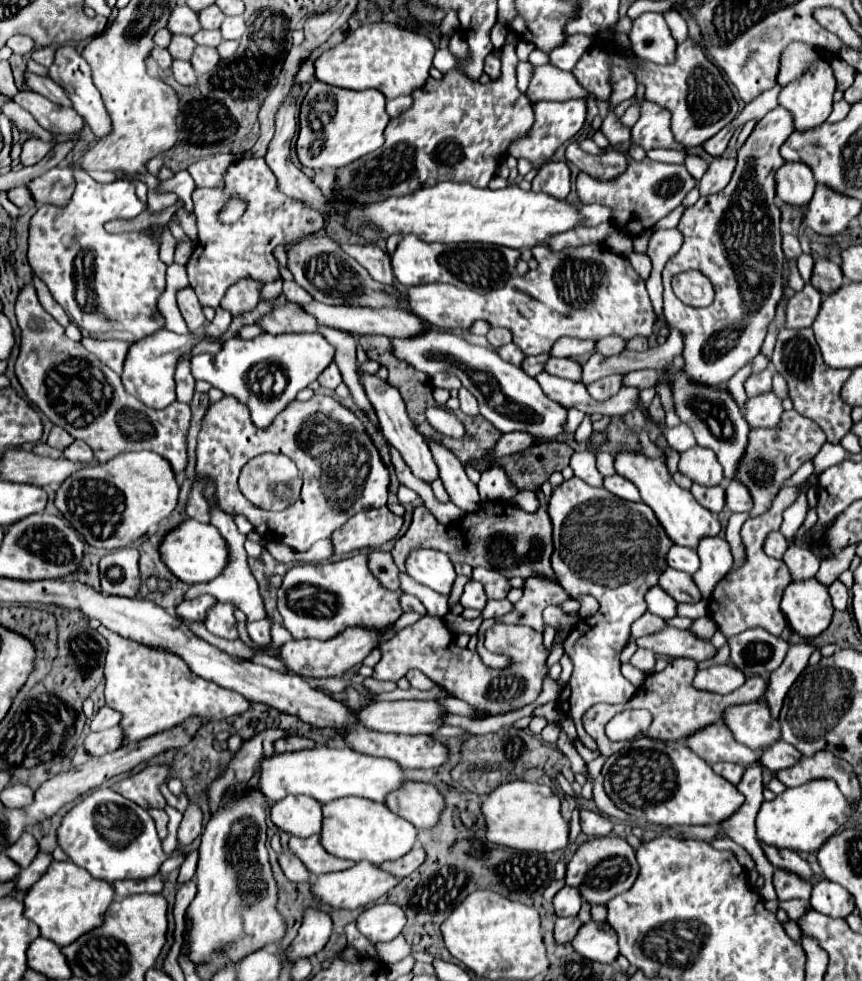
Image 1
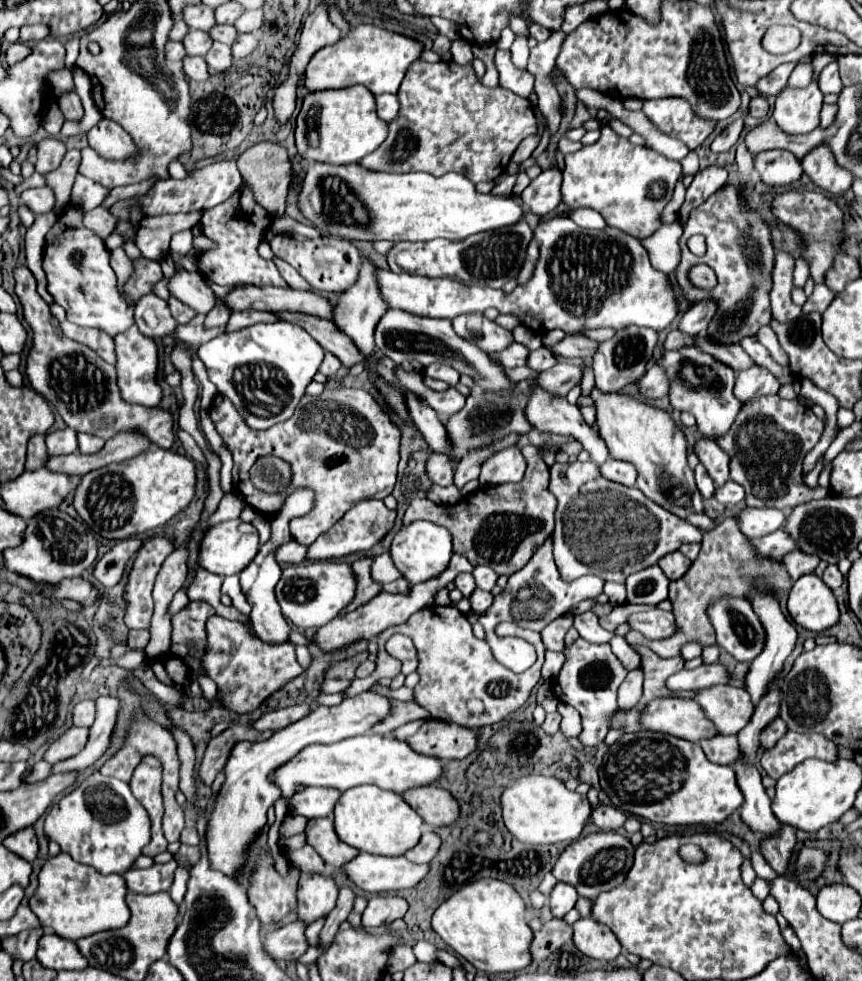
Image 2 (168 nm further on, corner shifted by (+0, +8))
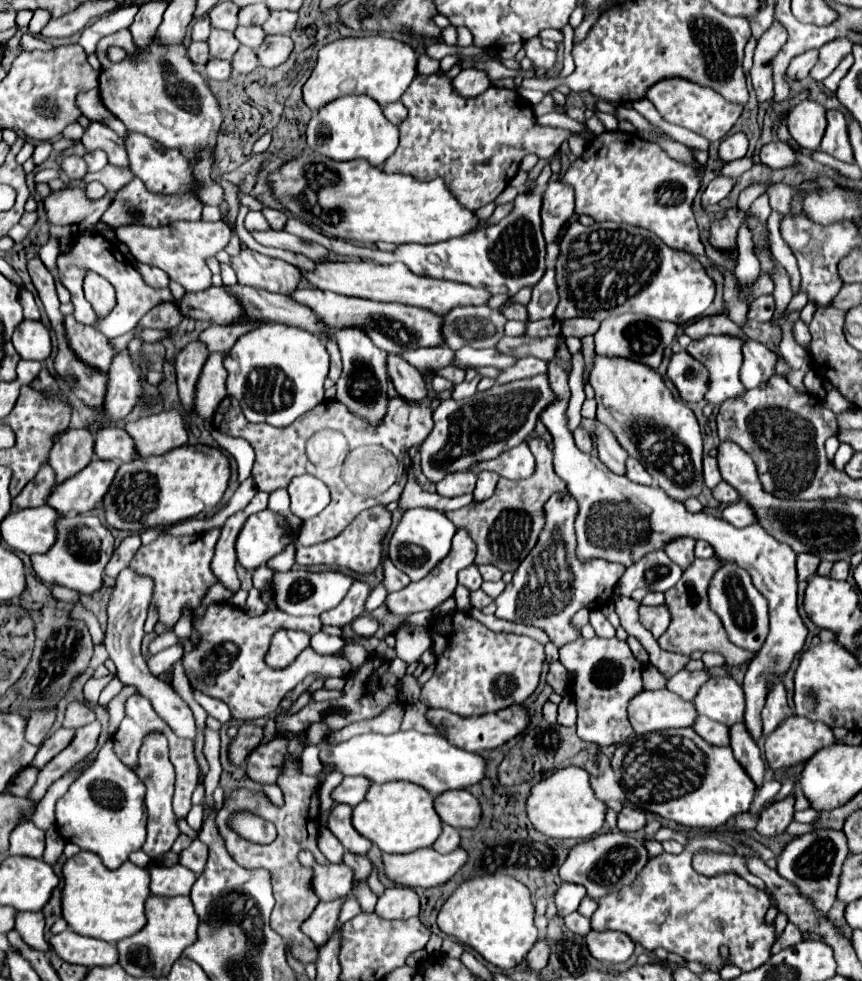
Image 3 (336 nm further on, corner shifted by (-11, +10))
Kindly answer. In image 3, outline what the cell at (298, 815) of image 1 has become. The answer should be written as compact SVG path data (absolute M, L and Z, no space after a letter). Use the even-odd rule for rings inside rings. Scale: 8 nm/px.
M346 776L342 780L342 784L332 792L332 800L338 802L346 802L346 804L360 804L368 792L368 788L372 786L372 780L366 776Z

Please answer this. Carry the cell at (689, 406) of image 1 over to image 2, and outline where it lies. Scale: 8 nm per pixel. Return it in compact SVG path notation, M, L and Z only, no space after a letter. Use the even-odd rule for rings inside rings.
M685 346L679 350L665 352L657 362L669 380L669 402L679 412L689 412L697 420L697 430L705 438L721 438L729 432L737 414L741 412L741 402L733 394L735 372L721 366L711 354L699 350L699 346Z

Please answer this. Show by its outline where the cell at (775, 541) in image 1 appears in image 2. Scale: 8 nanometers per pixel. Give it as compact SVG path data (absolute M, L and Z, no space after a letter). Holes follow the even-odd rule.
M745 508L737 516L737 520L743 534L747 534L749 538L761 538L779 530L785 522L785 516L781 510L775 510L775 508L765 508L765 510Z

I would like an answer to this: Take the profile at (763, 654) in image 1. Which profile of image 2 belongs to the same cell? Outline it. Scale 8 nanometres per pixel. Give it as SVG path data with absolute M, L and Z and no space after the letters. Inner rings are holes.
M721 598L709 608L709 618L717 632L717 644L739 662L753 662L765 648L765 628L751 602L743 598Z

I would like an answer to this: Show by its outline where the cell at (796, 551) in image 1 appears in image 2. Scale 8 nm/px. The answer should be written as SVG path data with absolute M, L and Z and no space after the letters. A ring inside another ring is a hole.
M795 548L795 550L791 550L789 554L785 554L783 564L785 564L789 576L791 576L793 580L797 580L797 578L801 578L803 574L811 574L811 572L817 568L819 556L815 556L815 554L803 554L799 548Z

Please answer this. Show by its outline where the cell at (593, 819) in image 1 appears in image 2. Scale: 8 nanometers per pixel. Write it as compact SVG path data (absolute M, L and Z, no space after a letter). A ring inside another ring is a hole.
M597 804L591 808L591 822L601 830L619 830L625 820L627 820L627 814L621 814L621 810L613 806Z

